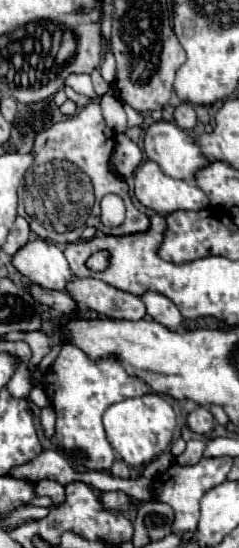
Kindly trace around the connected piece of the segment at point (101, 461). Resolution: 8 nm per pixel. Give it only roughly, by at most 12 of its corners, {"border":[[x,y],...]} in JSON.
{"border":[[62,347],[42,385],[52,443],[92,471],[116,459],[102,427],[112,403],[152,391],[116,357]]}

